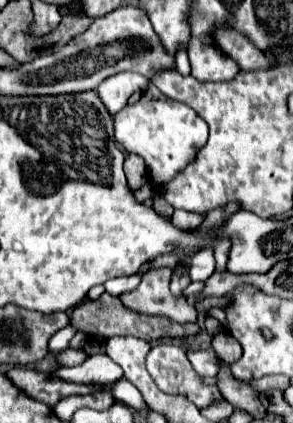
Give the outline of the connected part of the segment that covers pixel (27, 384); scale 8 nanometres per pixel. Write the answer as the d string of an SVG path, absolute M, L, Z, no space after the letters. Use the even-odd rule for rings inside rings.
M16 369L16 387L22 389L26 395L46 403L48 407L54 407L62 397L68 395L86 395L92 391L104 391L104 385L78 385L78 383L66 383L48 379L48 375L32 373L26 369Z

